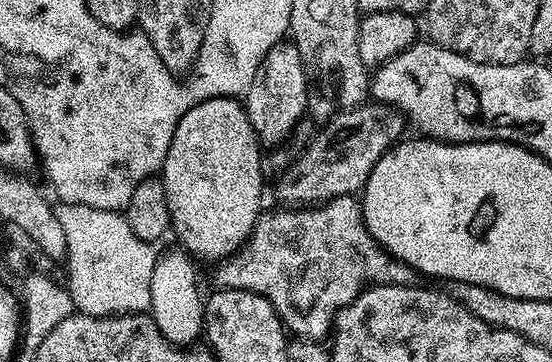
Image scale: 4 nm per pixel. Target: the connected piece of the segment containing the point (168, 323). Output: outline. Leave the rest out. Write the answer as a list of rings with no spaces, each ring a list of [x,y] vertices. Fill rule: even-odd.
[[[182,247],[160,249],[156,254],[154,271],[150,278],[150,315],[158,331],[172,345],[191,346],[201,340],[204,332],[204,303],[200,285],[196,282],[196,265]]]

